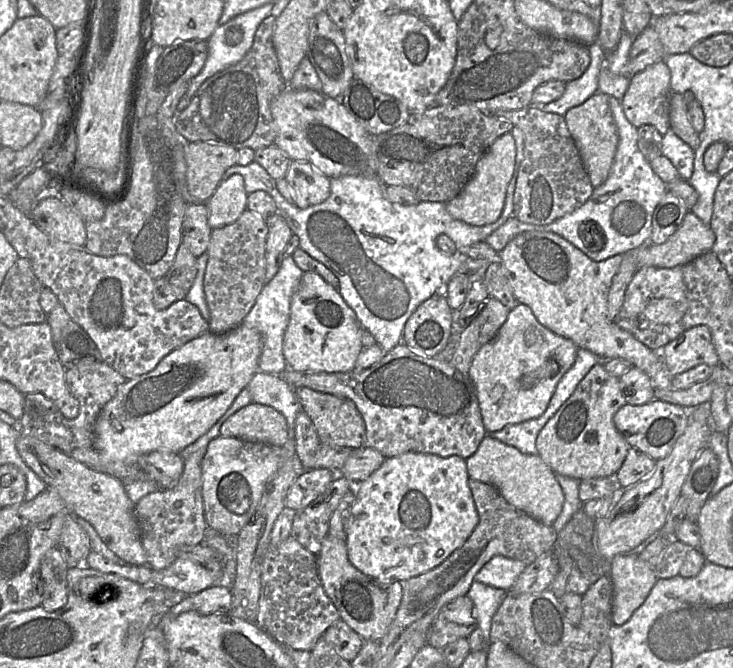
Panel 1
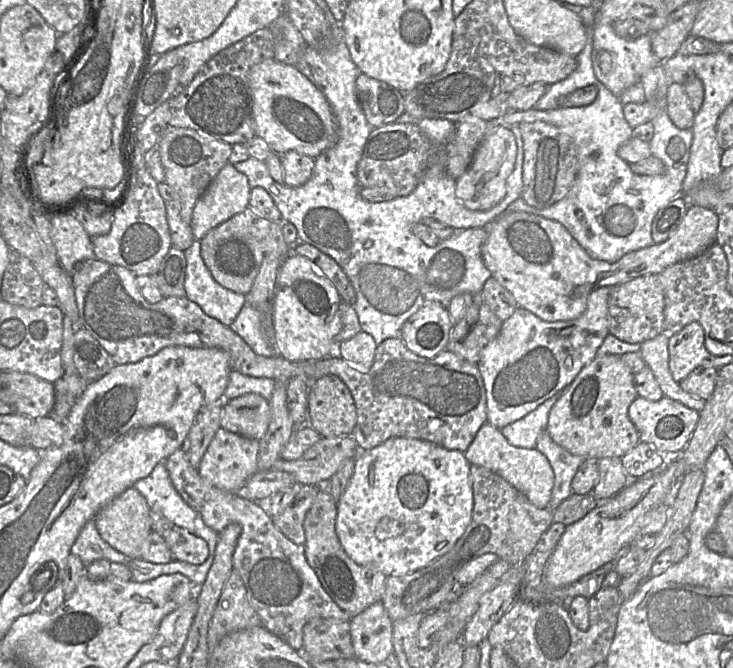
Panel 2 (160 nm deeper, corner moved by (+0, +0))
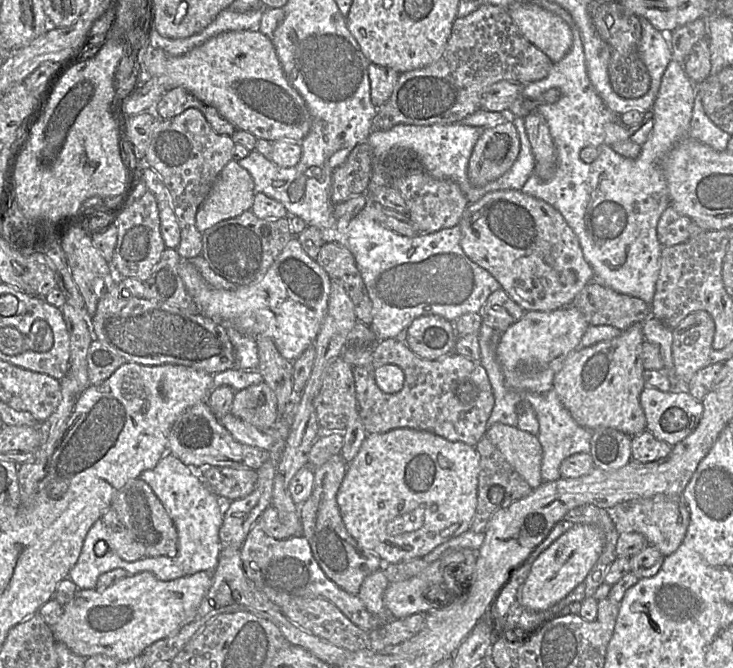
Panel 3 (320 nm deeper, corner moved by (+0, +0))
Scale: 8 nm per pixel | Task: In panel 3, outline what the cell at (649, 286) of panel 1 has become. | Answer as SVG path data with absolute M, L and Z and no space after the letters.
M597 281L586 285L569 306L578 309L589 325L609 325L621 331L651 316L651 306L643 300L620 294Z

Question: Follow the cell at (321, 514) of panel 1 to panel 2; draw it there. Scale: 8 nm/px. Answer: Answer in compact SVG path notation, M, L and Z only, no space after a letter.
M313 485L300 486L293 502L281 514L272 517L274 525L297 545L305 544L304 519L319 488L319 486Z

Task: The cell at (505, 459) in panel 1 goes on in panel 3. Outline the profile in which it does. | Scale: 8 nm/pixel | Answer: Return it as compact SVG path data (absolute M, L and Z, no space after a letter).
M501 423L489 427L485 436L532 489L542 484L543 448L538 436Z

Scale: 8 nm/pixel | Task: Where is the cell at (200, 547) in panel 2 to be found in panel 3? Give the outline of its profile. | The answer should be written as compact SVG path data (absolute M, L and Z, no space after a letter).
M140 477L129 480L114 497L111 507L123 526L144 548L144 557L176 556L178 534L175 525L163 504L144 480Z

